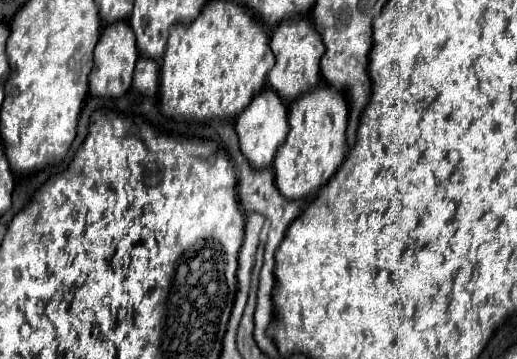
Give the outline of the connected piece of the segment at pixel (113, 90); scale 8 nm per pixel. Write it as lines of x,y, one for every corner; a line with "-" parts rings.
123,19
119,23
107,25
101,33
97,47
95,47
93,71
89,75
89,93
93,97
121,97
121,95
125,95
127,89
131,87
137,57
139,57
139,53
137,53
137,45
135,45
135,35
129,27
129,21

